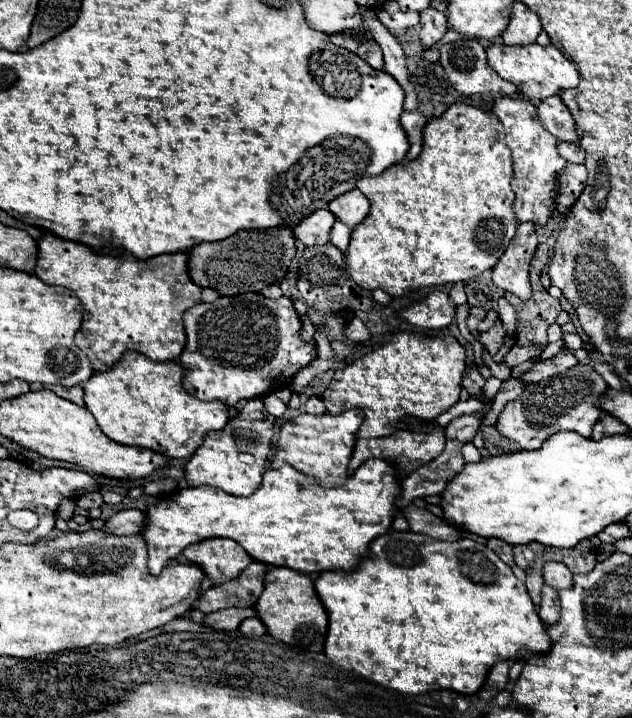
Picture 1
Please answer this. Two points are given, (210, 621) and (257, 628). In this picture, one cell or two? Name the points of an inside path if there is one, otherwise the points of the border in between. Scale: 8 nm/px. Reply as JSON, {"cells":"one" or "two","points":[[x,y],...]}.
{"cells":"two","points":[[238,630],[239,625],[245,619],[255,616]]}

